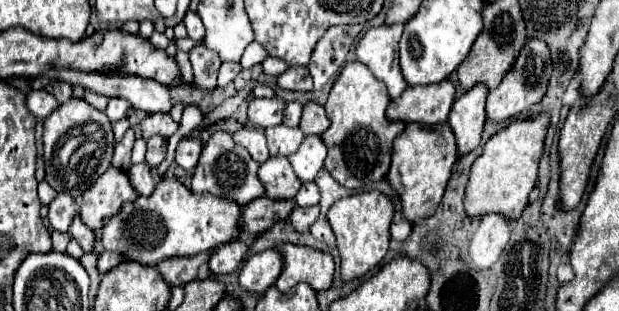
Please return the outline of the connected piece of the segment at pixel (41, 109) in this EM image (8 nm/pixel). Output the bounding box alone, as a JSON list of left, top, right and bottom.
[26,90,58,118]

